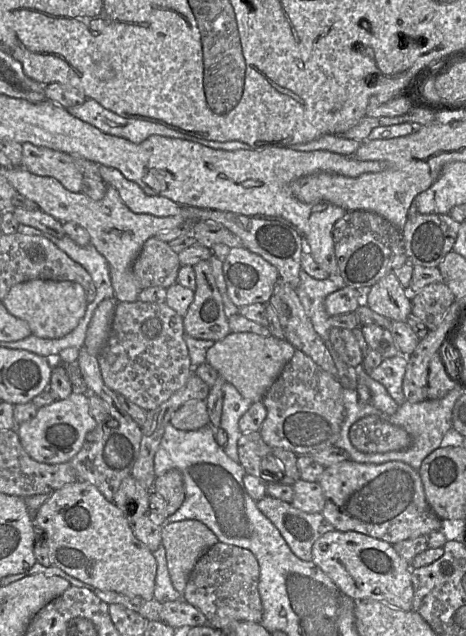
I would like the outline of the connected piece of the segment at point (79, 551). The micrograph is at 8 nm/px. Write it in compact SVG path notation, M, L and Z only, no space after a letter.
M75 481L51 493L38 509L34 526L45 536L53 566L94 588L153 600L157 571L153 552L135 537L122 511L92 484Z

